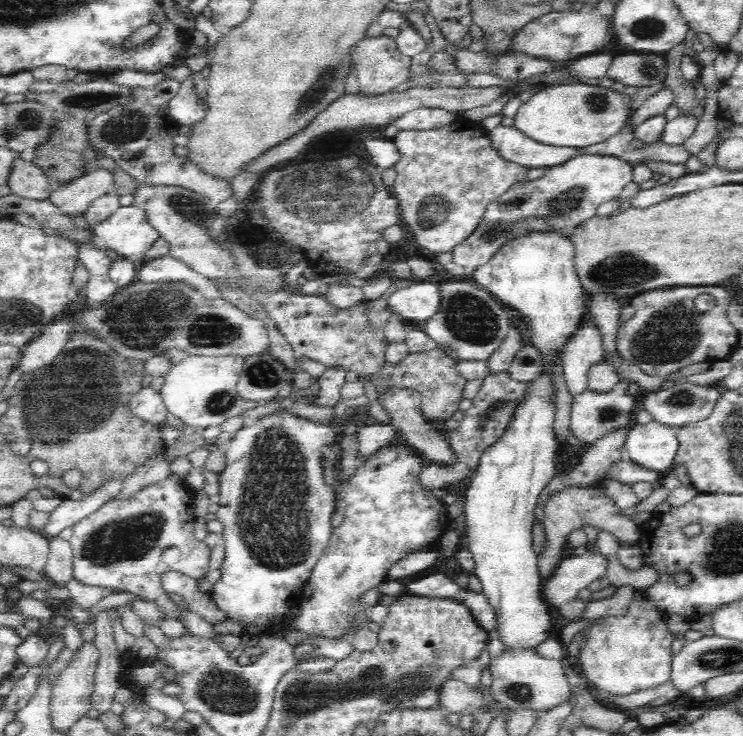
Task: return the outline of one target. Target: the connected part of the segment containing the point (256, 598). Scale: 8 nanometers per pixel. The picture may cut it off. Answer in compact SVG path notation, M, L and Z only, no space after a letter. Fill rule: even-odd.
M285 409L258 420L254 426L243 426L223 447L226 468L219 476L219 508L215 515L223 524L225 557L221 577L210 595L228 620L246 626L244 633L263 628L264 634L271 636L286 628L290 625L289 613L304 600L300 588L329 544L330 516L340 504L338 494L326 483L322 454L323 448L339 445L340 429L340 424L315 424Z

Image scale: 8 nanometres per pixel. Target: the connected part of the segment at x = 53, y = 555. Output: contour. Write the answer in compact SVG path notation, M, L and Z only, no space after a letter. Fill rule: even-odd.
M55 537L49 543L50 552L46 566L42 572L44 578L60 584L66 585L73 578L73 551L69 542L62 538Z

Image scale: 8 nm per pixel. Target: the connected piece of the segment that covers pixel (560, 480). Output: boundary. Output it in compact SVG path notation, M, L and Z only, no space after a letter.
M626 426L596 440L584 452L582 462L574 470L570 470L568 476L557 474L551 479L551 482L542 489L540 500L546 502L562 488L586 488L593 483L605 480L608 470L624 457L623 447L629 430L630 427Z

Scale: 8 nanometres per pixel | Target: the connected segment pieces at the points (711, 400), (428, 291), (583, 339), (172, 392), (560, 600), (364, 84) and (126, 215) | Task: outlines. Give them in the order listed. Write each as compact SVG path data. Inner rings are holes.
M675 382L668 389L649 392L642 404L655 422L676 430L707 420L722 396L718 389L719 385Z
M429 281L413 282L406 288L397 289L386 303L388 310L398 314L404 322L417 322L422 325L438 312L440 291L437 283Z
M592 322L580 324L572 338L566 342L561 355L564 380L573 398L587 389L588 370L596 362L602 361L603 355L600 331Z
M188 355L179 363L172 365L170 372L164 376L161 398L167 411L180 419L184 425L196 430L220 426L224 420L243 415L252 410L256 404L243 400L237 391L239 376L243 371L242 356L194 356Z
M580 551L572 557L562 558L559 565L554 569L552 576L547 581L543 581L542 594L548 605L564 606L570 600L574 600L578 596L580 590L588 588L594 580L598 580L601 576L605 576L607 569L606 559L599 553L588 553Z
M366 37L352 48L352 67L356 71L360 91L364 95L381 95L389 93L410 78L412 57L404 56L398 51L396 41L392 37Z
M134 206L119 207L114 214L92 228L93 243L107 248L124 259L140 256L150 250L158 233L146 212Z

